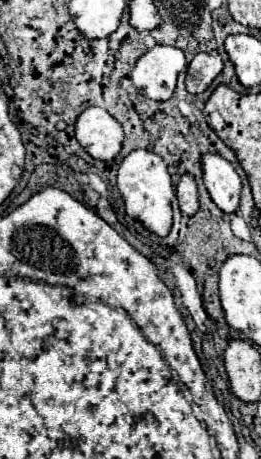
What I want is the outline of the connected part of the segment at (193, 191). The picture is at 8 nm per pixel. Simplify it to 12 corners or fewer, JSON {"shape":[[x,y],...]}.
{"shape":[[191,174],[177,184],[177,200],[183,216],[199,210],[197,184]]}

